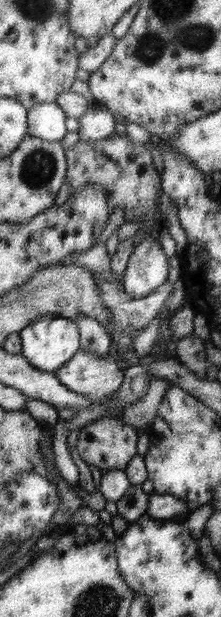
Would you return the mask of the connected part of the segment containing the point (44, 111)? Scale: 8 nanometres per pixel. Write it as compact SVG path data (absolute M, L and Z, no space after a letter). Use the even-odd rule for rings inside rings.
M38 103L28 110L29 135L42 141L61 141L66 130L66 117L63 109L52 103Z

